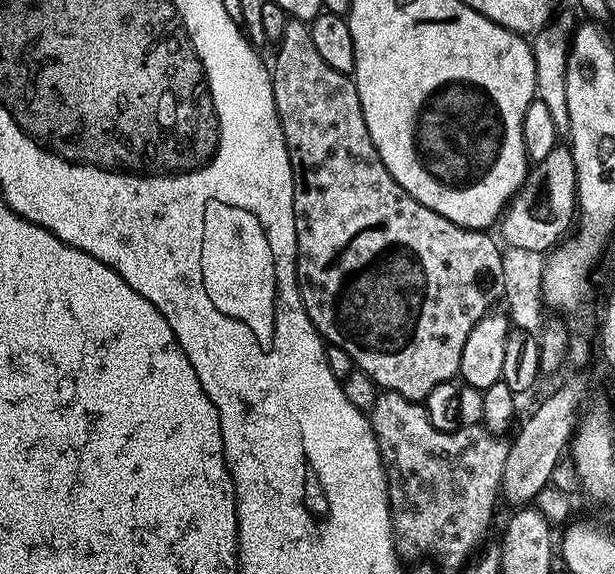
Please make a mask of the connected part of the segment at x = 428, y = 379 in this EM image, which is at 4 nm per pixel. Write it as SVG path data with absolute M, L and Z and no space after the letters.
M288 17L284 31L277 39L279 51L275 54L275 66L270 67L271 87L273 88L273 104L277 108L277 116L281 124L281 132L285 140L285 148L289 152L291 171L295 181L293 192L293 216L295 217L295 249L297 251L297 281L299 298L303 302L305 312L311 318L315 329L323 335L330 345L344 349L352 357L356 367L364 370L383 390L392 390L414 402L423 402L433 392L433 388L442 382L450 382L459 373L462 348L474 326L487 314L492 313L495 301L504 297L506 288L504 269L502 268L502 249L500 243L490 238L490 233L482 230L470 230L464 226L453 224L445 216L433 212L433 208L425 208L418 202L385 168L373 140L369 136L369 128L365 124L365 112L361 108L361 96L355 87L355 79L350 74L337 72L337 68L329 68L325 59L313 45L311 27L304 19Z

